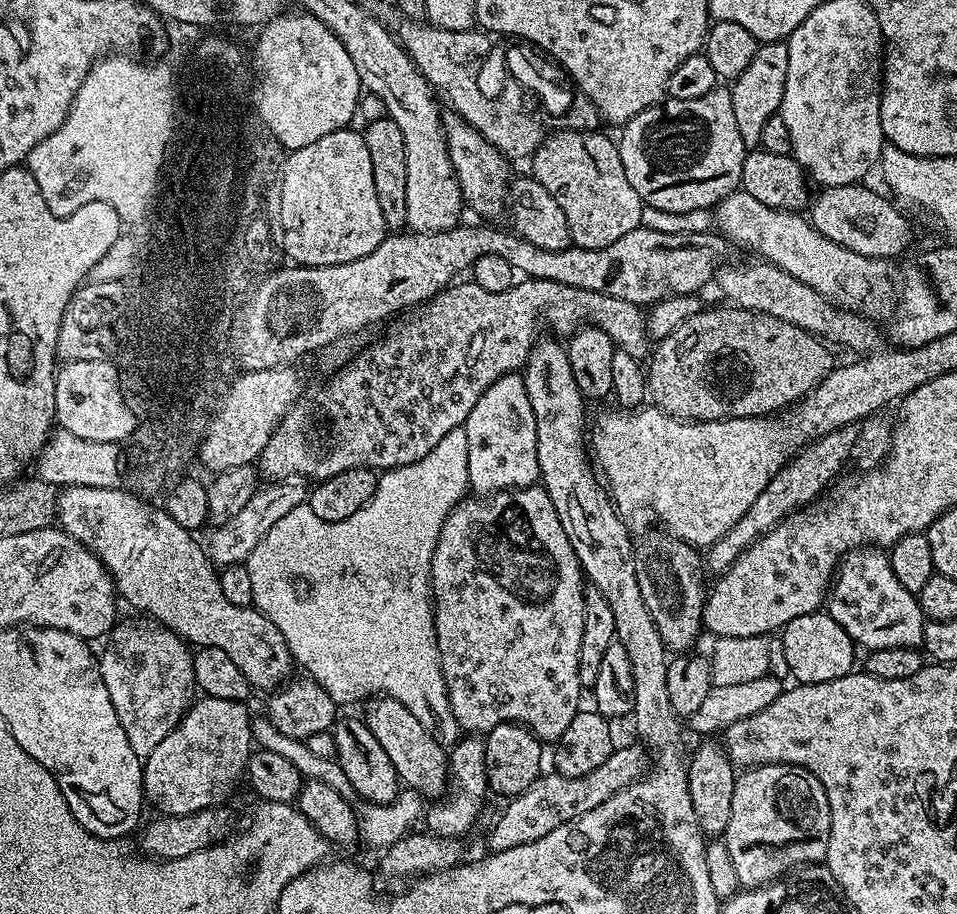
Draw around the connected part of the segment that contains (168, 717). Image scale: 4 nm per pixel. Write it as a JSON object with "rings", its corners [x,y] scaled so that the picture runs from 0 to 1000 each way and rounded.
{"rings":[[[122,682],[115,693],[117,701],[102,725],[107,746],[115,755],[115,768],[119,768],[119,781],[123,781],[127,799],[132,799],[136,821],[154,829],[196,778],[203,766],[205,743],[201,728],[203,713],[190,697],[170,683],[150,682],[155,683]]]}

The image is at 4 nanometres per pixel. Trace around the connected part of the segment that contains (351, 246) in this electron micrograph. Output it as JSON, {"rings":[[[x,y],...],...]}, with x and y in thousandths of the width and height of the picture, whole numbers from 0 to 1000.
{"rings":[[[371,139],[354,140],[324,160],[316,160],[304,172],[299,187],[292,190],[293,249],[297,253],[297,276],[302,286],[320,293],[349,291],[370,287],[399,266],[403,246],[395,212],[391,208],[391,186],[387,182],[387,164],[382,164],[379,143]]]}

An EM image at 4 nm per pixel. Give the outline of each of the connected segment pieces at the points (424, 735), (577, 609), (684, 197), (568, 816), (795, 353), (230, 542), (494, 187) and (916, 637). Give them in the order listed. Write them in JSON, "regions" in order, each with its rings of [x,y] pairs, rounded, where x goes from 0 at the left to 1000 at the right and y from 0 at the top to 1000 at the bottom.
{"regions":[[[[400,759],[394,760],[380,775],[378,787],[380,793],[395,807],[399,821],[403,821],[403,826],[408,828],[408,834],[412,834],[412,842],[417,847],[419,854],[429,865],[440,872],[459,873],[467,868],[470,861],[470,850],[468,848],[468,823],[465,815],[456,809],[455,804],[428,781],[425,769],[420,766],[413,766]]],[[[557,532],[554,534],[532,534],[530,538],[515,538],[513,543],[505,545],[486,545],[473,556],[472,561],[464,569],[464,574],[460,581],[460,588],[456,594],[456,605],[451,612],[451,675],[454,676],[454,685],[456,686],[456,710],[460,717],[460,732],[464,739],[466,746],[466,755],[470,764],[470,772],[474,786],[481,791],[482,798],[489,803],[508,803],[516,794],[521,792],[546,792],[549,796],[560,804],[566,812],[580,812],[587,807],[587,803],[591,803],[591,794],[596,794],[596,790],[600,790],[603,779],[607,778],[606,758],[608,756],[604,746],[604,707],[608,707],[608,663],[610,662],[610,644],[612,642],[612,631],[606,625],[606,616],[600,606],[600,602],[596,597],[596,589],[591,584],[591,580],[587,580],[587,571],[585,565],[581,561],[579,549],[575,549],[573,539],[567,533]]],[[[750,94],[746,98],[742,98],[742,103],[734,103],[734,107],[721,107],[720,109],[695,107],[683,115],[682,118],[671,120],[671,125],[667,125],[662,130],[651,137],[649,144],[652,146],[646,149],[646,161],[650,173],[650,186],[654,186],[654,195],[658,195],[658,204],[662,204],[662,208],[667,208],[667,216],[669,216],[671,223],[676,226],[696,230],[697,232],[720,232],[721,230],[734,230],[735,228],[744,230],[753,219],[759,218],[764,210],[770,209],[774,205],[773,196],[775,195],[775,182],[780,163],[775,155],[775,147],[771,147],[771,137],[767,129],[764,95]]],[[[664,813],[656,814],[653,818],[641,817],[637,829],[633,829],[629,838],[617,842],[617,847],[608,847],[608,851],[566,847],[549,867],[534,872],[528,879],[531,881],[528,882],[527,889],[519,895],[518,903],[510,915],[511,929],[514,932],[524,932],[537,926],[545,926],[550,921],[558,921],[575,912],[575,908],[621,886],[621,882],[629,882],[629,877],[642,873],[642,869],[665,857],[678,844],[679,827],[677,832],[678,824],[672,813]]],[[[757,336],[761,337],[726,341],[696,371],[684,377],[676,395],[675,410],[680,441],[705,460],[766,460],[811,453],[839,438],[875,402],[876,394],[869,391],[870,382],[856,368],[825,352],[817,352],[817,348],[788,341],[785,337]]],[[[315,521],[280,527],[269,533],[261,549],[257,549],[257,554],[253,554],[253,558],[249,558],[249,562],[245,562],[245,567],[240,567],[235,573],[227,577],[226,583],[218,589],[217,595],[215,591],[217,612],[226,619],[255,617],[265,602],[265,597],[270,597],[270,593],[274,593],[274,589],[278,589],[278,584],[282,584],[282,575],[286,575],[286,571],[292,571],[297,563],[303,562],[303,558],[319,550],[323,537],[323,531]]],[[[468,125],[463,128],[463,132],[470,177],[476,187],[486,224],[490,229],[494,228],[502,236],[526,237],[533,205],[532,172],[526,171],[515,158],[508,155],[508,151],[504,151],[504,147],[499,147],[499,142],[495,142],[495,138],[488,136],[482,127]]],[[[913,600],[891,602],[882,609],[863,653],[863,668],[888,694],[888,698],[900,710],[912,709],[961,709],[966,704],[966,684],[968,675],[961,666],[960,655],[947,647],[943,637],[934,632],[934,624],[930,619],[927,607]]]]}

